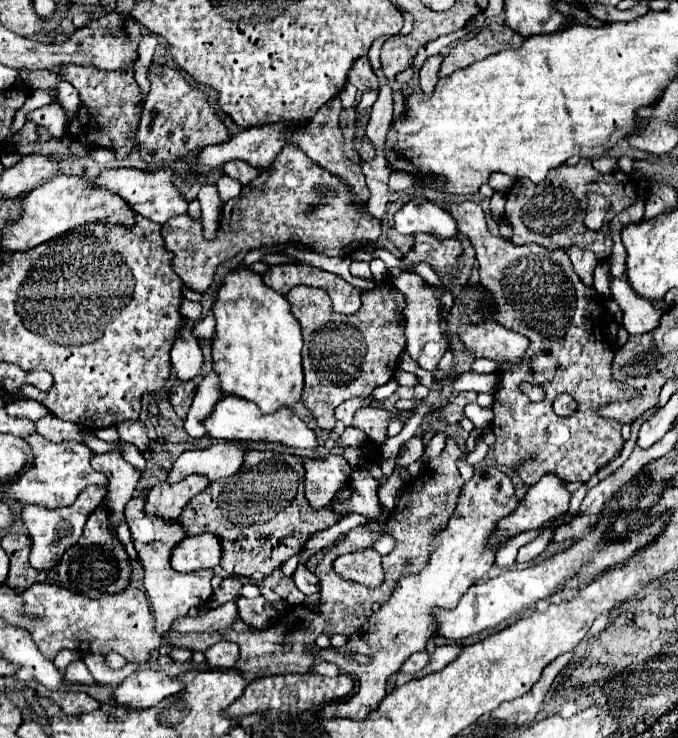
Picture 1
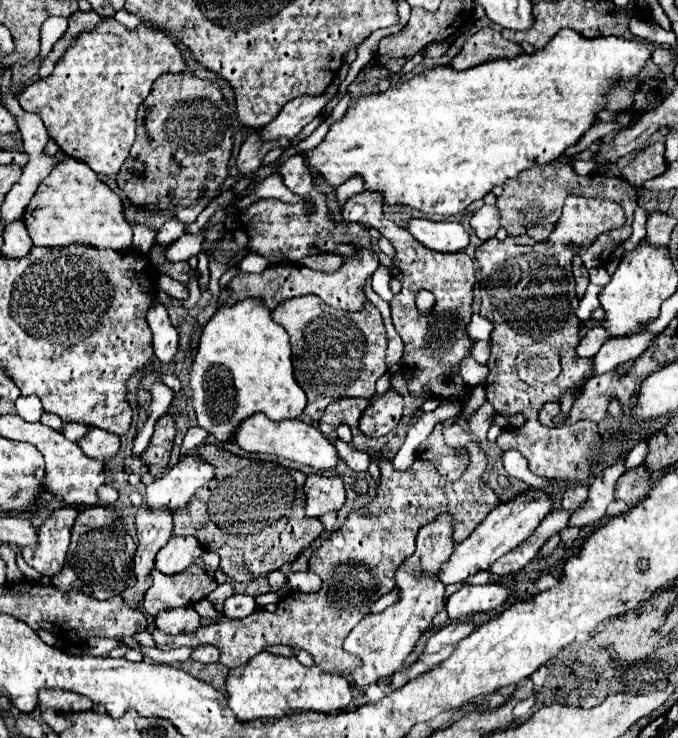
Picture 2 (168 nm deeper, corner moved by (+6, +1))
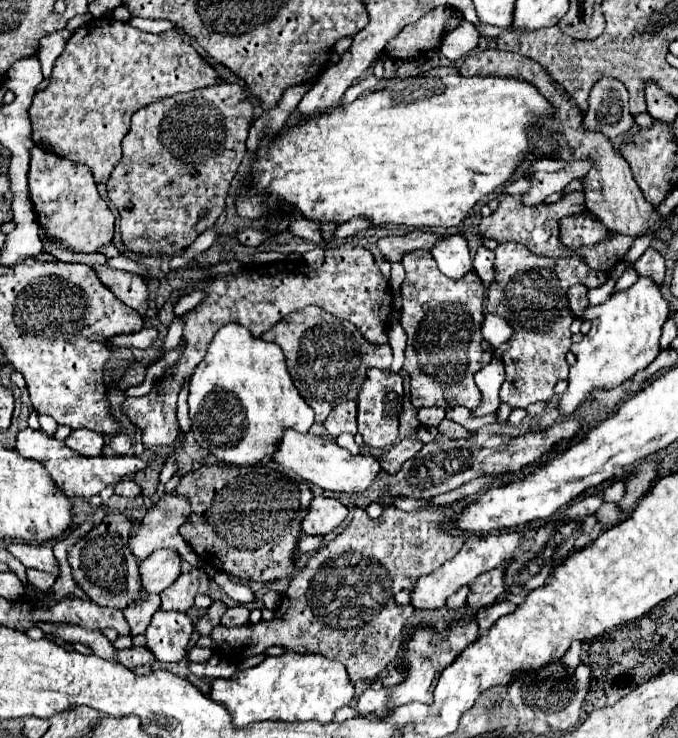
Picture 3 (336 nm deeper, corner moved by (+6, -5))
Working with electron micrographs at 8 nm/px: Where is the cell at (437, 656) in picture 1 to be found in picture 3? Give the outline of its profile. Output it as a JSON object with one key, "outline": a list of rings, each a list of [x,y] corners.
{"outline":[[[383,687],[379,691],[375,689],[367,689],[361,695],[361,705],[357,707],[359,715],[369,715],[369,713],[383,713],[387,707],[387,699],[389,699],[389,692],[393,687]]]}

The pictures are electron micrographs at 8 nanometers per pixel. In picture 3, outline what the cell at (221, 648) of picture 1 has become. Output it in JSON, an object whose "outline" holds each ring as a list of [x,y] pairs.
{"outline":[[[193,647],[191,651],[189,651],[189,661],[193,661],[193,663],[203,663],[203,661],[209,661],[211,659],[211,655],[213,655],[213,651],[211,649],[201,649],[201,647]]]}

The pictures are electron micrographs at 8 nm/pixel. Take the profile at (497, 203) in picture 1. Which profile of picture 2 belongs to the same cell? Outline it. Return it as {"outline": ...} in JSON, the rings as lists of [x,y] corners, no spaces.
{"outline":[[[483,205],[473,217],[471,217],[471,229],[475,231],[475,235],[481,241],[487,241],[491,237],[495,237],[497,229],[499,229],[499,215],[497,209],[491,205]]]}

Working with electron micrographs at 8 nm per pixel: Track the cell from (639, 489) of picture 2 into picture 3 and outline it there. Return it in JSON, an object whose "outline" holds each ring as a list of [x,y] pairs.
{"outline":[[[603,503],[597,511],[597,519],[605,525],[615,525],[619,523],[619,515],[621,515],[621,507],[619,503]]]}

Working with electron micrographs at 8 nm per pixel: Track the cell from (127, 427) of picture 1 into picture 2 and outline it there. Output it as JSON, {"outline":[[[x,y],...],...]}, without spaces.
{"outline":[[[127,457],[125,459],[125,471],[129,473],[137,473],[137,475],[145,475],[147,473],[147,465],[139,459],[139,457]]]}

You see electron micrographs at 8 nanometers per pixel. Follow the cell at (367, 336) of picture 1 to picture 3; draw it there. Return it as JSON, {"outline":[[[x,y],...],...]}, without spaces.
{"outline":[[[315,305],[285,315],[285,319],[281,319],[261,337],[265,341],[275,341],[281,345],[293,383],[299,389],[301,397],[307,401],[307,405],[313,407],[315,423],[319,425],[341,401],[357,399],[361,383],[365,383],[367,369],[387,369],[393,361],[389,345],[369,343],[353,323],[339,321],[335,315],[329,315]]]}

